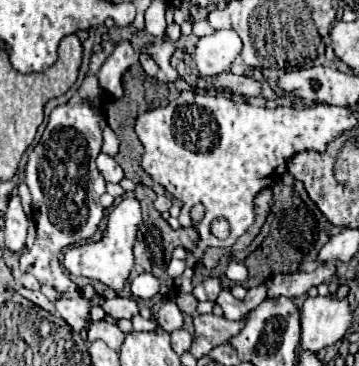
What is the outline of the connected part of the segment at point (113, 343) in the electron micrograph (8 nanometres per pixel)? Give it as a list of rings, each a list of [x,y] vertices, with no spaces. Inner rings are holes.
[[[100,320],[100,322],[94,322],[88,330],[88,344],[94,342],[94,340],[104,340],[110,348],[114,350],[120,350],[122,346],[122,330],[116,326],[116,324],[110,324],[106,320]]]

